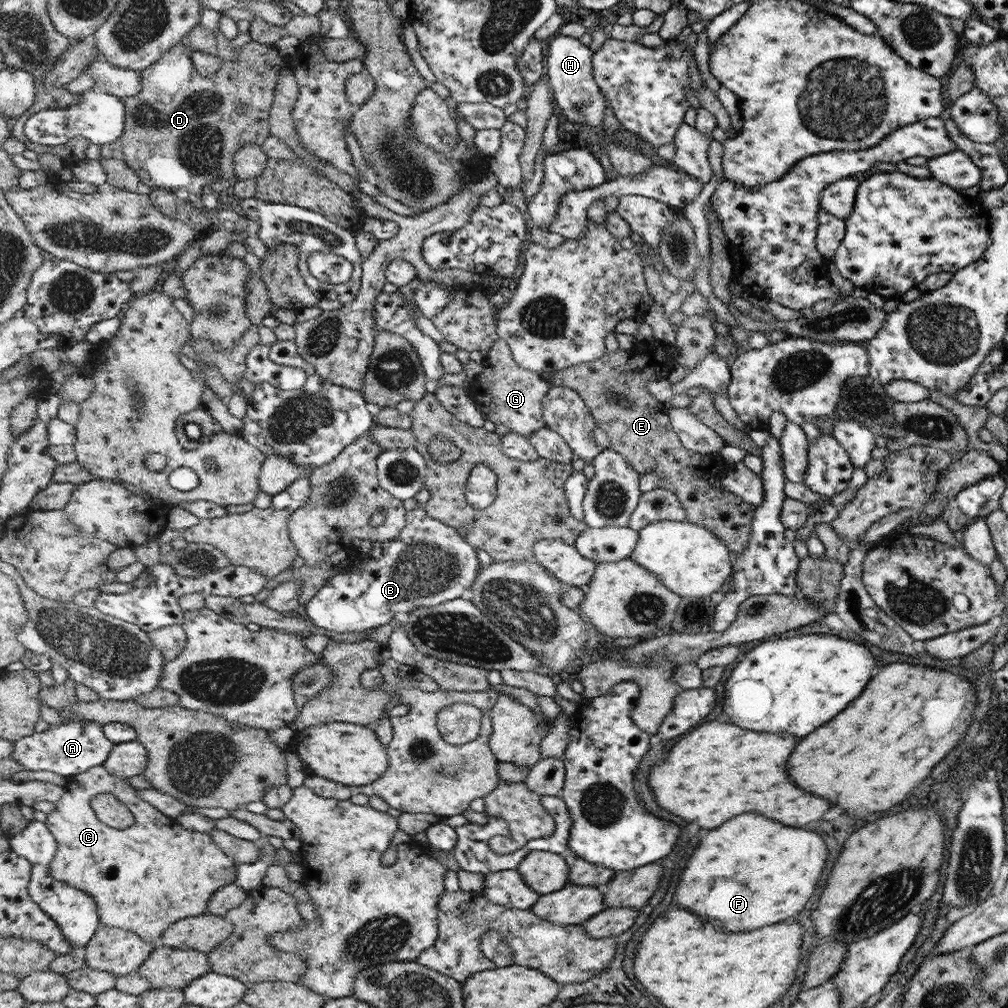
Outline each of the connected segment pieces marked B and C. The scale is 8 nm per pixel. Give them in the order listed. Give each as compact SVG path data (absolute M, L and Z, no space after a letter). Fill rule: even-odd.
M420 506L412 511L405 512L406 525L405 529L401 531L398 537L392 538L387 542L374 542L372 551L369 554L364 554L364 560L360 564L360 568L355 568L352 566L347 566L338 575L331 577L326 580L326 583L320 588L317 594L312 597L312 599L305 605L306 614L309 616L309 620L313 622L318 628L323 628L326 631L337 632L340 634L354 632L358 635L384 624L390 624L394 614L396 612L412 612L420 607L436 606L437 604L442 604L447 600L454 600L455 598L467 597L470 593L469 588L473 586L474 580L478 578L480 574L480 564L478 564L478 558L476 558L476 552L474 548L456 532L456 528L450 528L446 523L440 522L438 519L430 518L426 515L426 511Z
M105 764L70 779L66 787L67 793L57 802L56 812L48 817L50 830L59 842L51 873L91 894L98 903L104 926L125 928L146 942L159 943L171 924L204 914L213 894L222 886L235 882L238 864L213 841L209 833L186 830L178 822L178 817L170 818L142 800L138 789L132 788L128 779L112 774ZM104 793L114 793L130 809L134 821L129 827L114 828L98 816L92 801Z

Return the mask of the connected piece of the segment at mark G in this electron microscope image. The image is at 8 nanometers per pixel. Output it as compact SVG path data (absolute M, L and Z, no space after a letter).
M498 338L498 340L494 341L494 344L492 348L490 348L486 352L485 360L485 370L484 374L480 374L479 376L476 376L472 382L470 382L470 386L472 387L472 396L473 400L475 402L475 405L477 406L477 409L483 414L483 417L485 420L490 420L490 422L494 422L495 424L502 423L505 426L507 426L512 432L521 434L522 436L525 436L528 438L530 434L533 432L536 432L536 430L540 430L541 428L544 428L547 426L544 419L544 407L542 406L542 400L544 400L546 393L549 392L551 389L550 385L548 384L548 381L543 380L542 377L540 377L540 374L537 372L534 372L532 370L526 370L525 367L522 367L514 358L512 353L512 348L508 345L508 343L505 340L502 340Z

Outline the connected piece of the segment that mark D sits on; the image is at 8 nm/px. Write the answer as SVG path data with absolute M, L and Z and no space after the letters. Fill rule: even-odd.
M200 23L196 27L192 28L186 37L182 38L179 43L173 46L171 50L162 56L158 64L155 63L154 65L151 65L150 68L146 68L146 70L140 74L142 75L142 92L140 92L140 94L136 94L136 96L127 97L123 100L126 106L126 132L124 133L124 136L120 137L118 142L115 142L114 144L106 143L102 145L102 160L118 159L126 162L126 166L128 166L128 168L132 168L132 170L138 174L138 177L142 179L142 182L151 188L164 187L165 189L169 190L184 188L188 192L194 194L197 192L202 193L202 189L204 186L206 186L206 184L210 185L212 182L233 177L233 158L236 150L240 150L245 144L263 144L266 138L268 138L270 135L270 106L273 106L274 92L275 86L277 85L278 74L282 71L282 68L284 70L283 58L279 56L279 52L276 50L274 45L262 45L256 43L255 41L251 41L245 46L242 46L240 54L235 56L235 61L231 63L233 56L234 51L232 49L232 45L230 44L230 38L225 37L222 31L218 29L206 30L206 28L201 28ZM193 50L204 51L205 53L212 54L212 56L218 56L218 58L222 60L222 67L220 67L220 70L218 70L218 72L214 73L212 76L202 76L194 68L192 68L188 62L186 62L188 54ZM238 104L244 105L243 108L245 108L245 111L242 114L237 112L236 105Z

